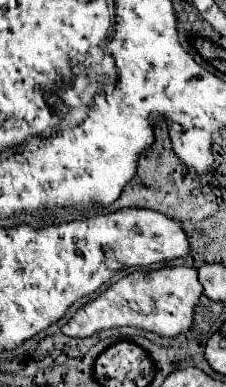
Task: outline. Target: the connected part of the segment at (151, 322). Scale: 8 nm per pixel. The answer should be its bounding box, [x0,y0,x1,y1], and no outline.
[62,266,202,338]

